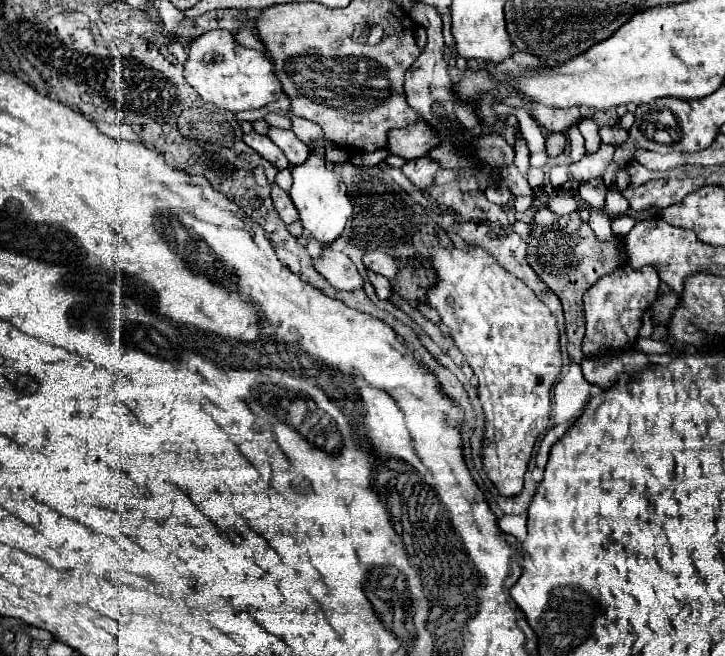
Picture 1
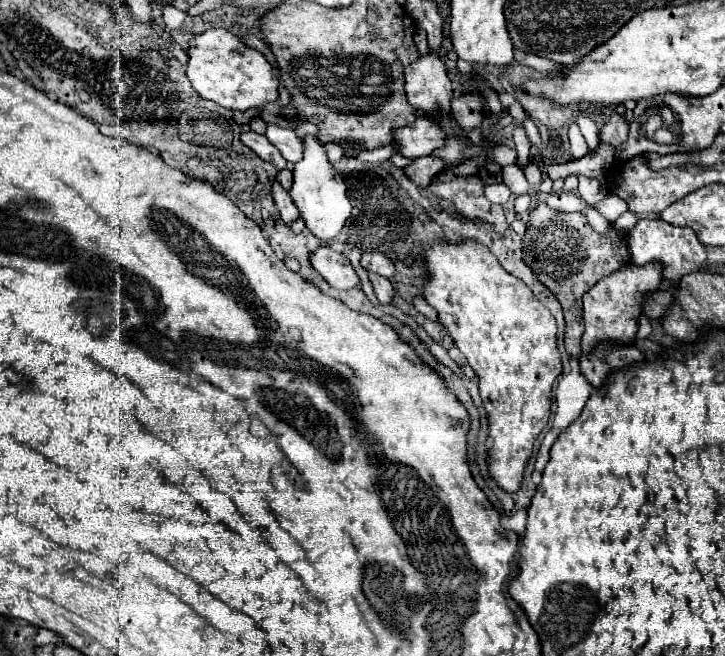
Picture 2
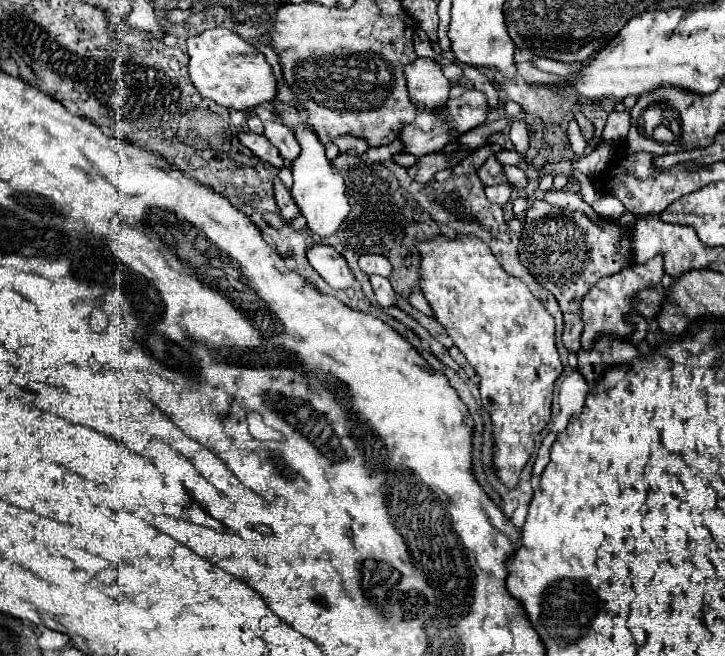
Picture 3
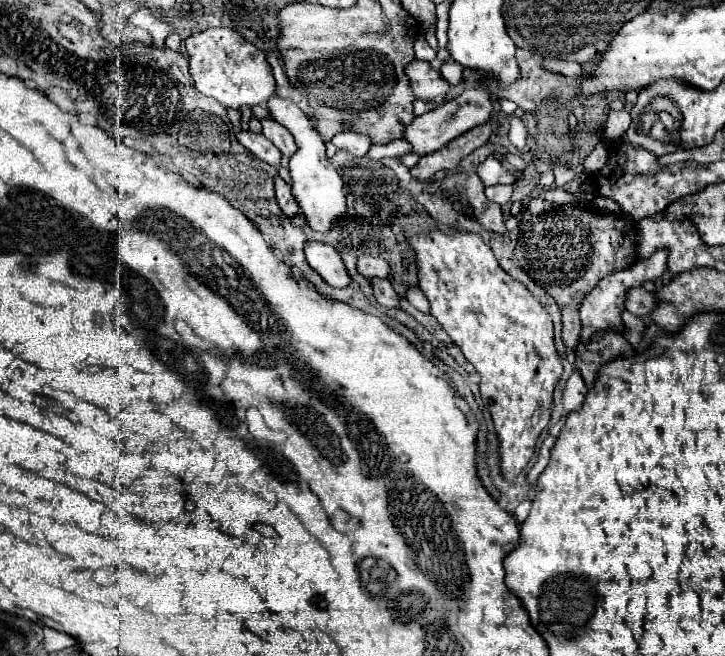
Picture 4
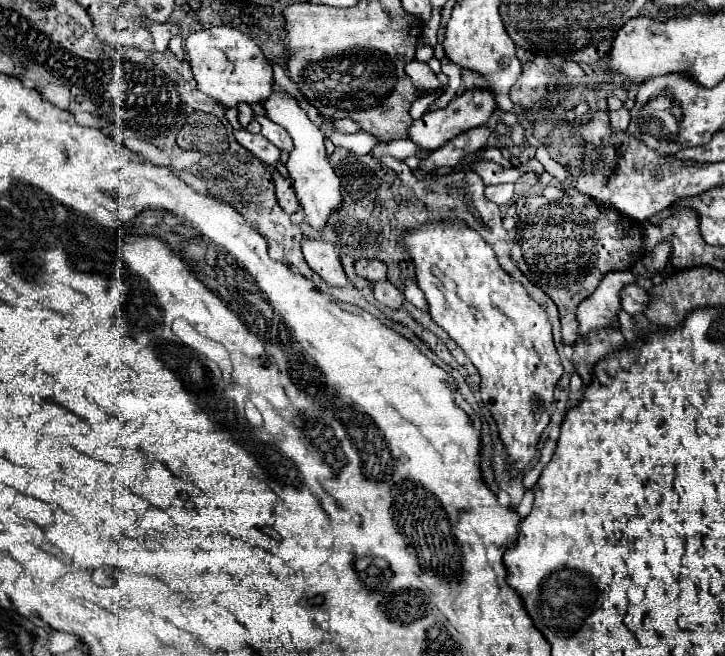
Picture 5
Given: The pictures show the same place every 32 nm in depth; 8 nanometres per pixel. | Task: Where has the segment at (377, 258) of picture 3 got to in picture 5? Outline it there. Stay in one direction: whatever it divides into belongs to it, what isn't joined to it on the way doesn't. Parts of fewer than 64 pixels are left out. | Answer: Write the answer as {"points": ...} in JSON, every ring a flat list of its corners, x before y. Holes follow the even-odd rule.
{"points":[[358,258,356,260,356,274,366,278,370,284,386,280,386,272,388,272,388,266,382,260,376,260,376,258]]}

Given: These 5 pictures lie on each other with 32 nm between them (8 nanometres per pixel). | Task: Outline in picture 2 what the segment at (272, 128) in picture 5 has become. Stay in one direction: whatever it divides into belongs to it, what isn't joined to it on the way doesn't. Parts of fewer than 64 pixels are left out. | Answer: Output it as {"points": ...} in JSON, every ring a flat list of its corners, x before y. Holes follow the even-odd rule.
{"points":[[268,124,268,128,266,128,266,138,282,152,282,156,284,156,290,164,300,162,300,158,302,158,302,154,304,154,304,146,302,146,302,140,294,134,292,128,280,128,280,126]]}

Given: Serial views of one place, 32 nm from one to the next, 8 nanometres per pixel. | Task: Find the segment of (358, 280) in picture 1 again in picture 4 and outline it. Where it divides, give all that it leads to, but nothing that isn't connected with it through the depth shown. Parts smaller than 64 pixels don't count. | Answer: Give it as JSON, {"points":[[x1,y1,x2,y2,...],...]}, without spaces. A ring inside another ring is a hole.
{"points":[[308,242,304,248,308,264,332,286,332,288,346,288,352,284,352,276,348,274,344,260,340,258,334,246,322,242]]}

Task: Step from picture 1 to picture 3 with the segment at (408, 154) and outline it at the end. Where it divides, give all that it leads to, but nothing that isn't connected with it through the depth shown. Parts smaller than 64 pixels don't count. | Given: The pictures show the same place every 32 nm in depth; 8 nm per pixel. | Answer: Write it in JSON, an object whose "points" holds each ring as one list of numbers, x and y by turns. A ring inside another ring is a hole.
{"points":[[474,88,466,90,462,96,452,98,446,106,446,110,438,110,438,112,420,112,416,116,416,120,406,126,406,130,402,130,402,134,398,136,404,144,404,154,412,154,412,156,424,156,424,154,432,154,436,150,442,150,458,132,464,134,472,128,478,128,480,124,484,124,488,116,488,102,486,96]]}

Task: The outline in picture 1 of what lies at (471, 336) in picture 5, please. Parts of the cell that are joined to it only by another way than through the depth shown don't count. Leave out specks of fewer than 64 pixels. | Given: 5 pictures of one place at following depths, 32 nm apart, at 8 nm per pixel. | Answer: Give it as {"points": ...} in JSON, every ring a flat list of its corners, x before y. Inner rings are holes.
{"points":[[438,246,432,250,432,262,438,274,438,284,428,292,428,304,438,310,442,324,448,328,458,350,466,356,468,366,478,376,478,400,486,416,484,444,480,450,484,472,502,496,518,496,524,488,524,474,534,442,550,424,550,390,562,368,556,318,538,300,534,290,498,266,486,250,446,250]]}

